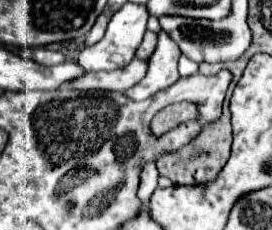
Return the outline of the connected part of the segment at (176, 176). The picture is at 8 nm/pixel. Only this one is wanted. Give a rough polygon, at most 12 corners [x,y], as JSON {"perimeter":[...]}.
{"perimeter":[[228,99],[216,123],[178,153],[158,173],[174,185],[208,183],[228,161]]}

